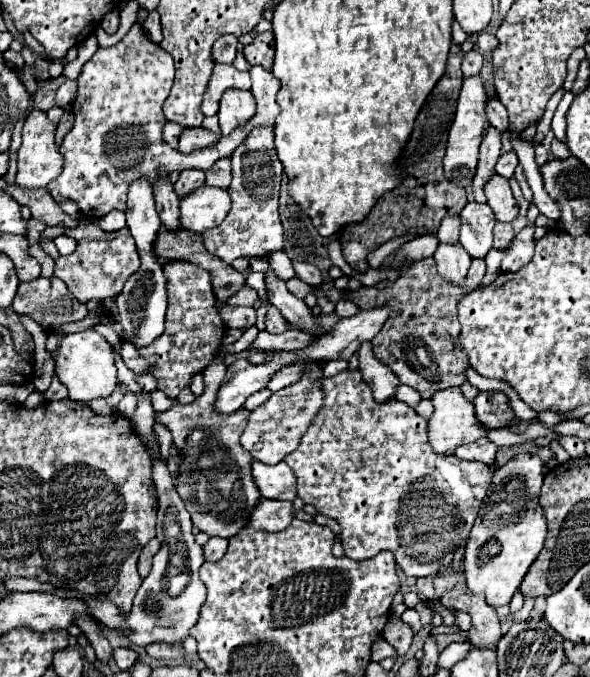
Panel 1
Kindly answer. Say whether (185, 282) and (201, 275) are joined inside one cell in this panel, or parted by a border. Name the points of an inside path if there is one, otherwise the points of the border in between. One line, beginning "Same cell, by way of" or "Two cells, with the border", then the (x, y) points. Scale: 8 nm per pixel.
Same cell, by way of (196, 281)

